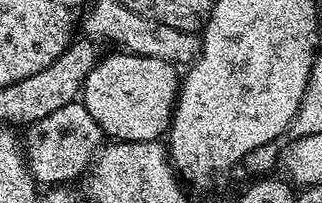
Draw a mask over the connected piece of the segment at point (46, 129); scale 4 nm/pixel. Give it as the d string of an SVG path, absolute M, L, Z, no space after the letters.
M80 100L59 107L59 111L51 111L51 115L43 115L43 119L28 126L23 133L25 160L29 162L33 180L45 187L73 183L69 181L81 177L89 169L102 145L101 124Z

